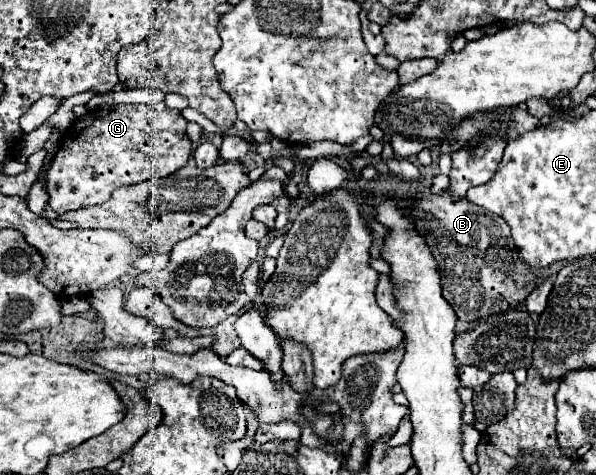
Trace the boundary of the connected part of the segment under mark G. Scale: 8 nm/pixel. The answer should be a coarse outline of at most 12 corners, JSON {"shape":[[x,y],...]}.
{"shape":[[159,104],[93,108],[47,174],[57,214],[165,178],[191,154]]}

